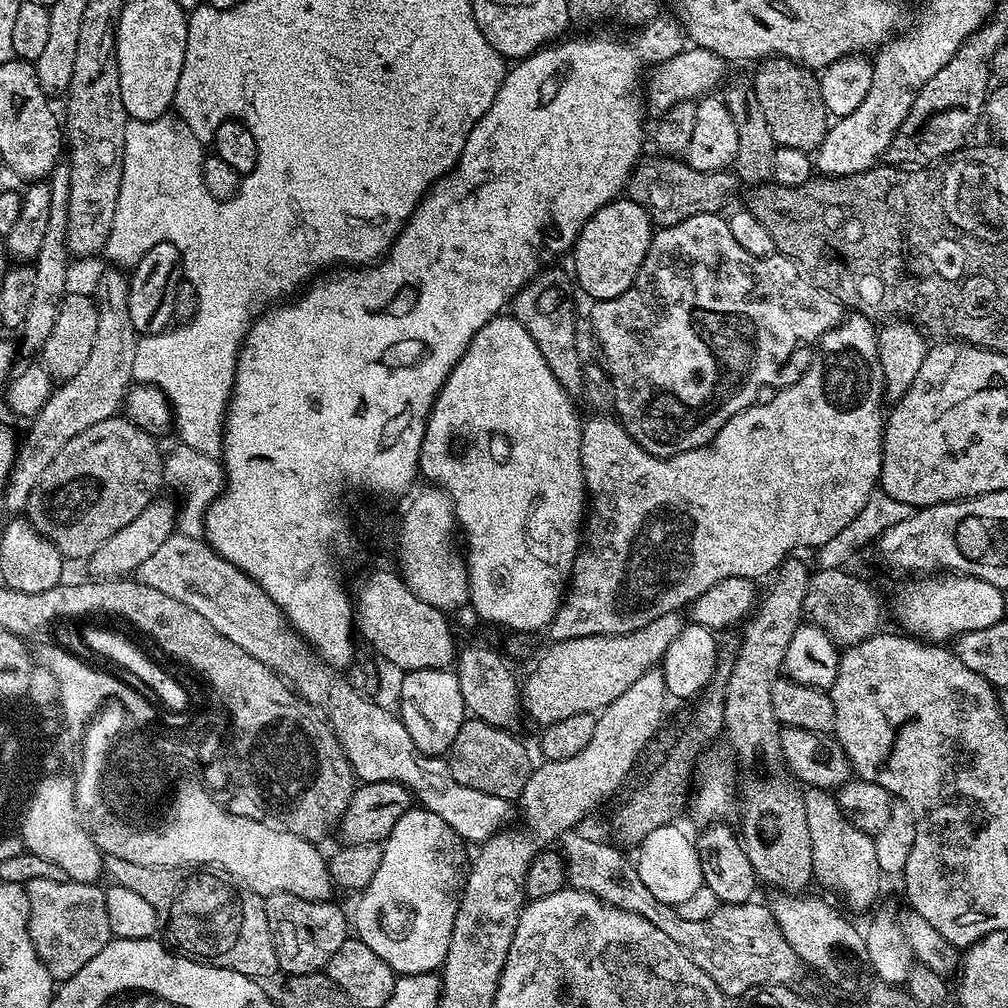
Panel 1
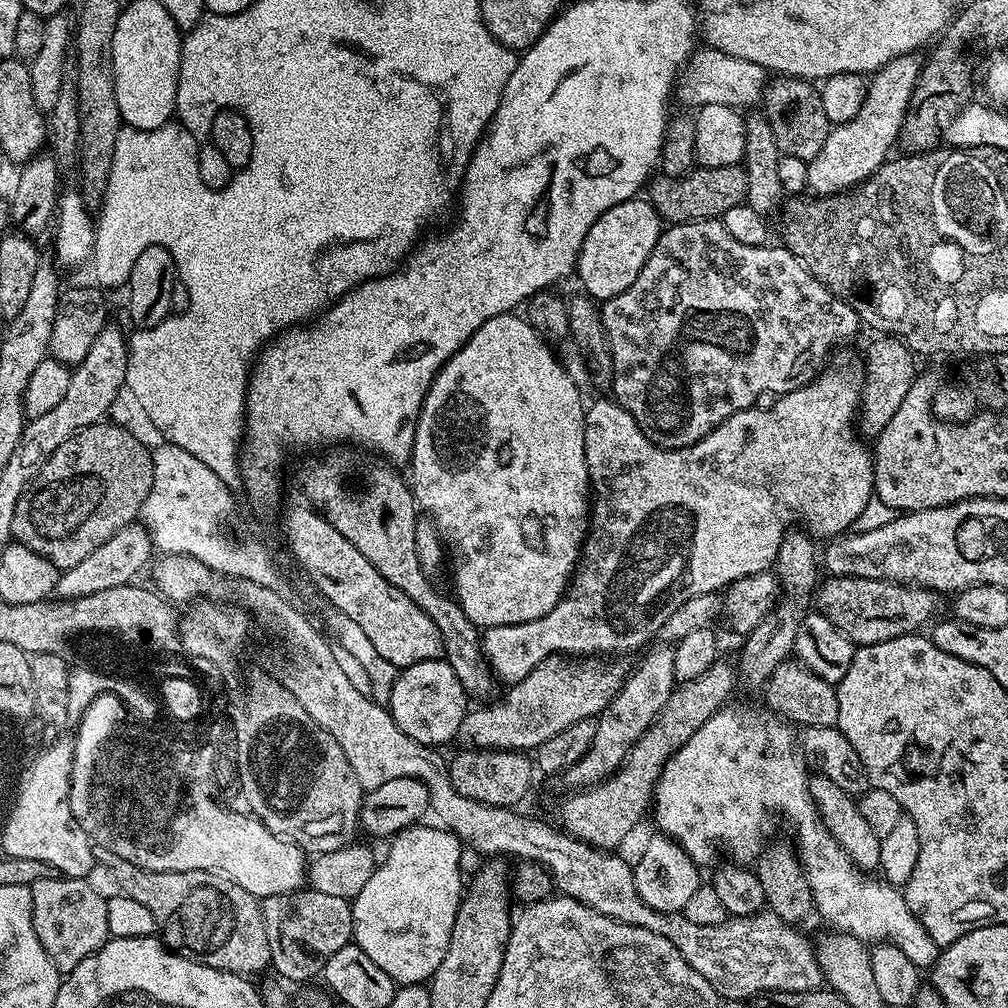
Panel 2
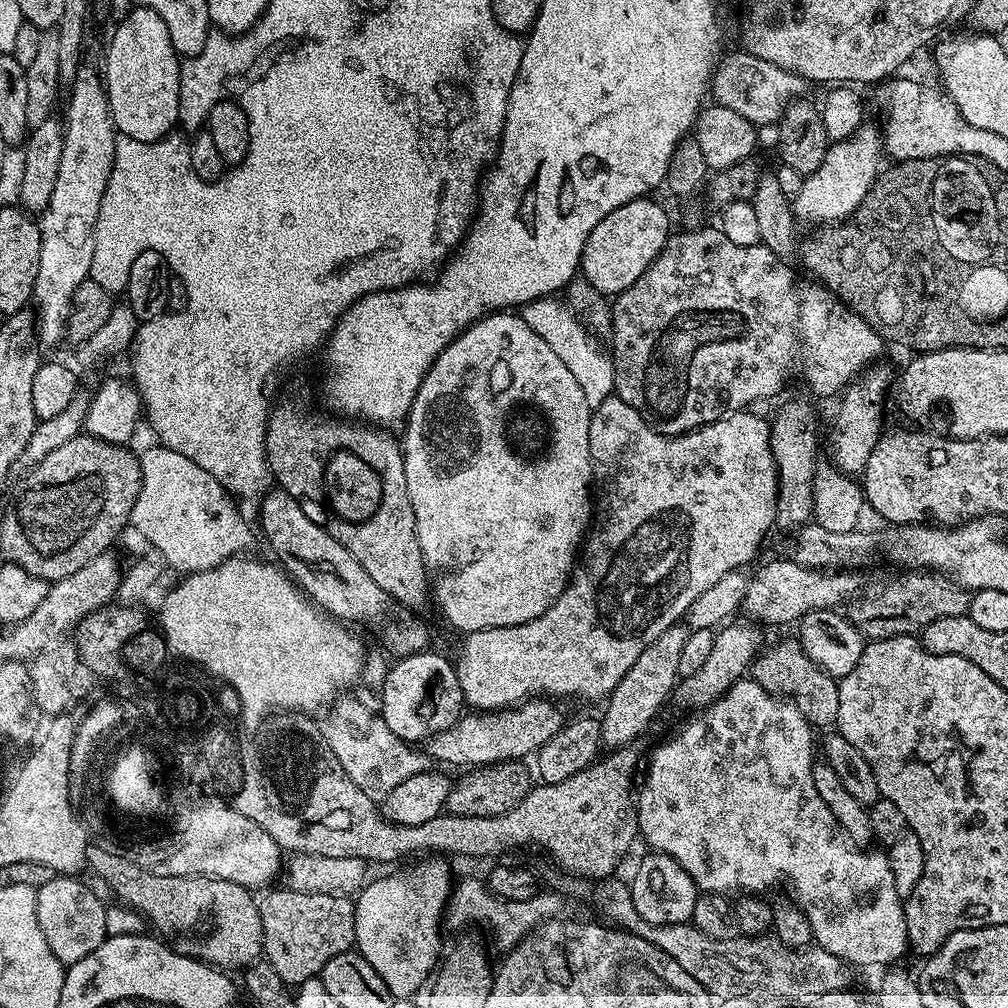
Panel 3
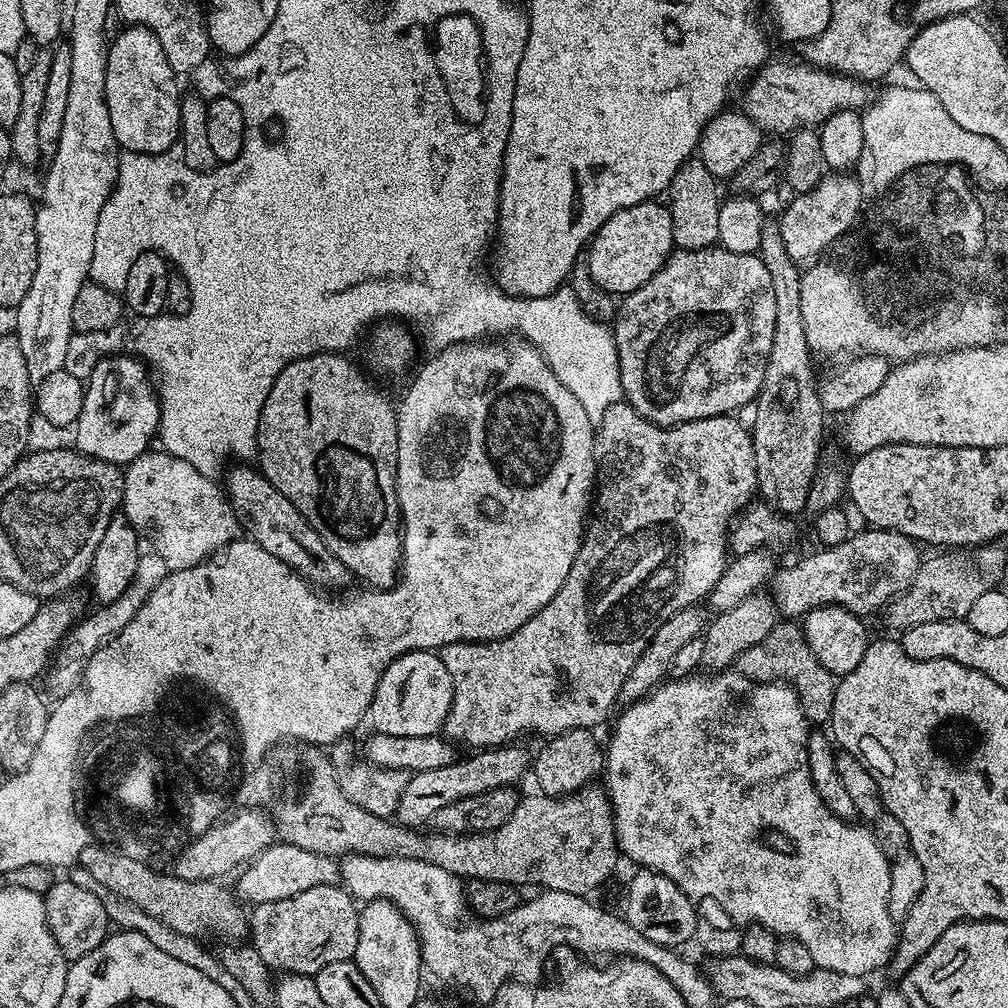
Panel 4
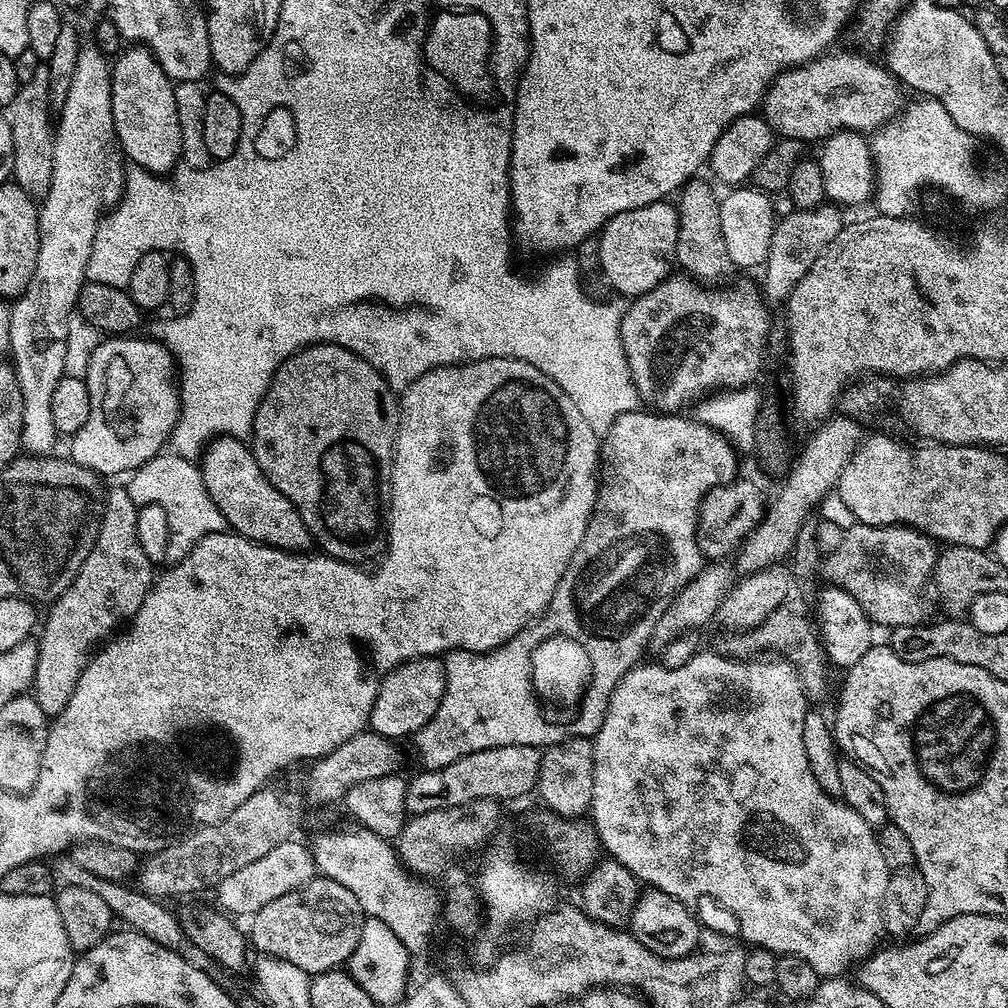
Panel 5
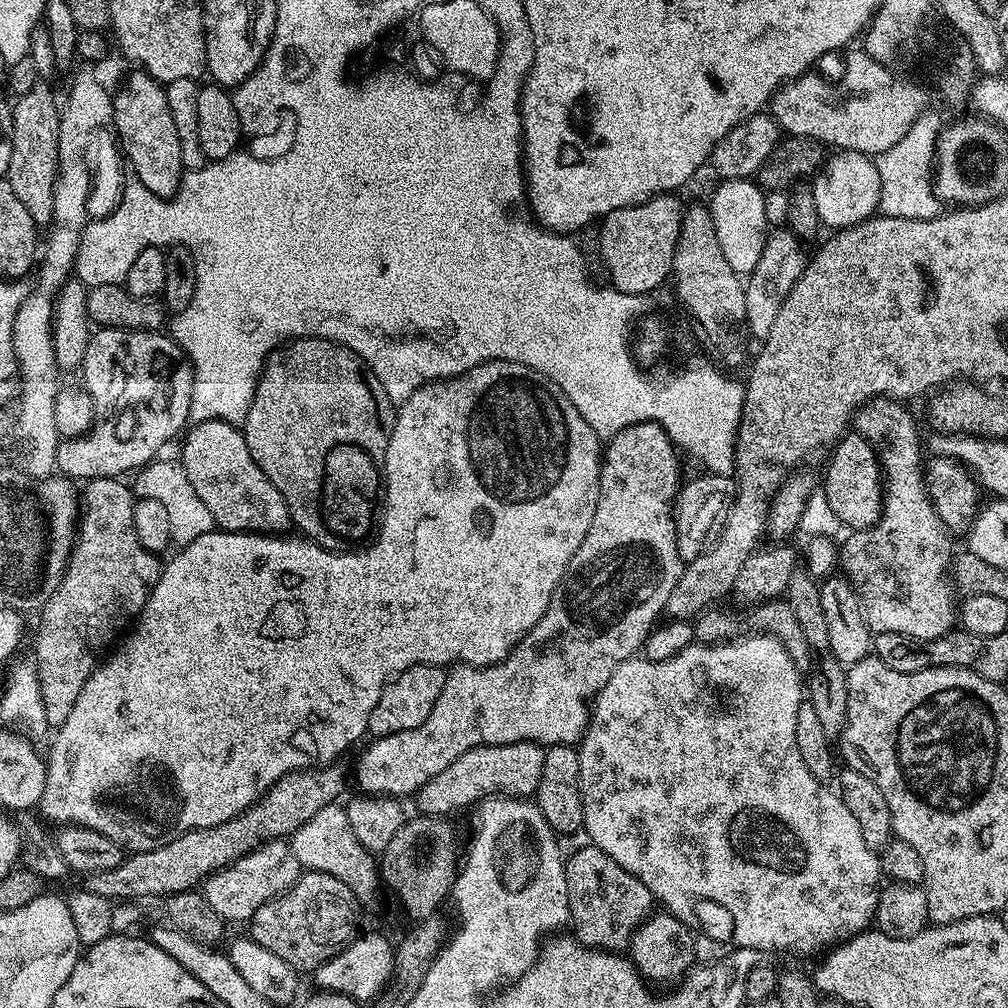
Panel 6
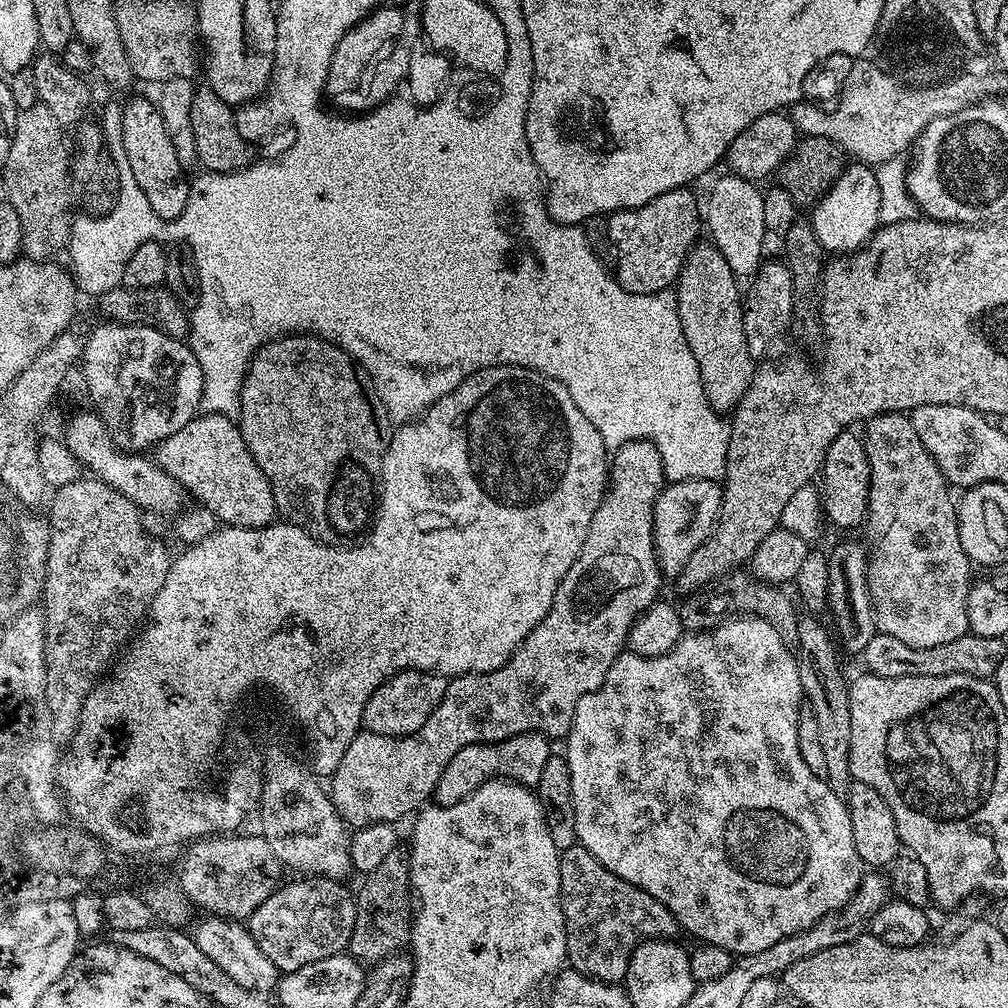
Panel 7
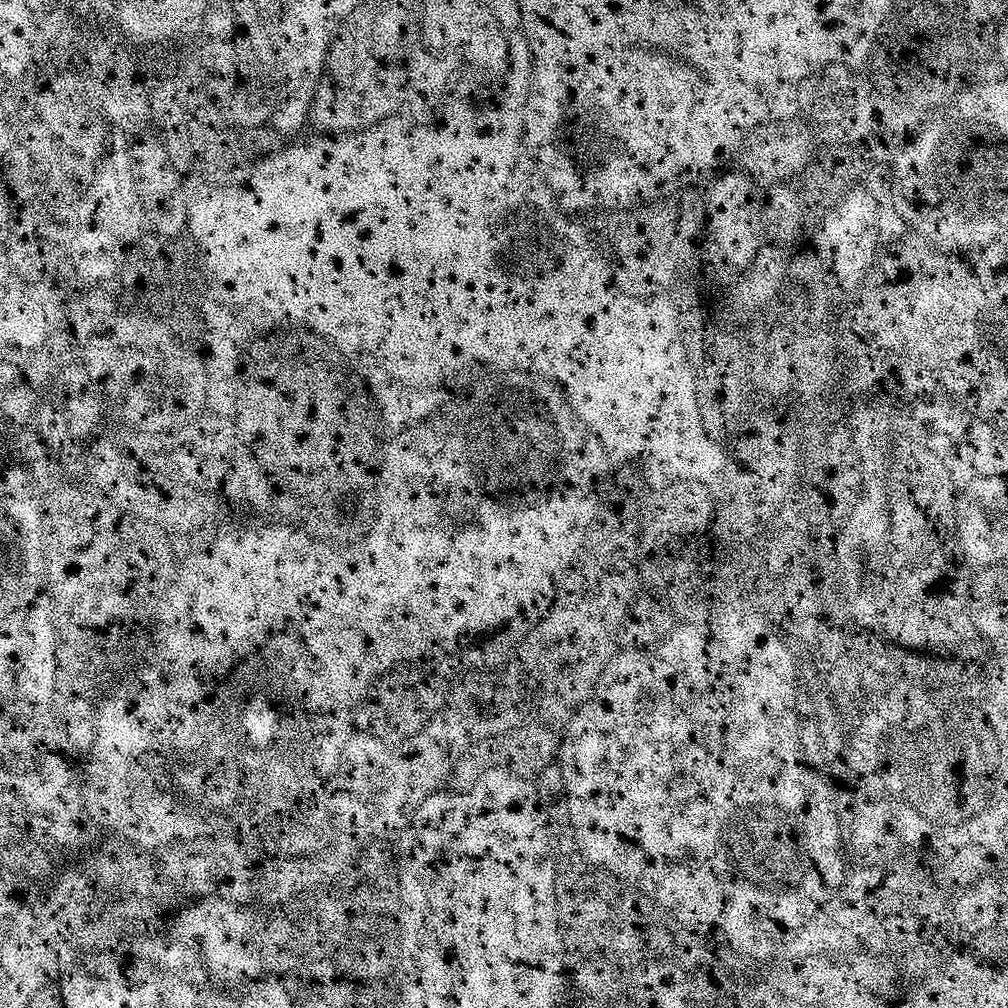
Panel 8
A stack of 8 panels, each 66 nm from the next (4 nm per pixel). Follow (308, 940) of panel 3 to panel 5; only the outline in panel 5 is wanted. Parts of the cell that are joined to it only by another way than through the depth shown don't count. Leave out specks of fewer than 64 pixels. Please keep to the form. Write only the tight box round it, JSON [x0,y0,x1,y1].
[250,875,365,974]

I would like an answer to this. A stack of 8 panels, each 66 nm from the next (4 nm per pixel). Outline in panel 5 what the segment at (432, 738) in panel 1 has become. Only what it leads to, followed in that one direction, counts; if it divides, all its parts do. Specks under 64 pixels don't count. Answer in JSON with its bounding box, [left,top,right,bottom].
[368,656,445,738]

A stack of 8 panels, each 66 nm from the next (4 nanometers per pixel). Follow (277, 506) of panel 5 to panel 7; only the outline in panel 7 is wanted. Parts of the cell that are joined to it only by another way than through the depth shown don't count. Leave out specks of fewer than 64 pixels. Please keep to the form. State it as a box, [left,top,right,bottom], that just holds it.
[154,414,278,528]

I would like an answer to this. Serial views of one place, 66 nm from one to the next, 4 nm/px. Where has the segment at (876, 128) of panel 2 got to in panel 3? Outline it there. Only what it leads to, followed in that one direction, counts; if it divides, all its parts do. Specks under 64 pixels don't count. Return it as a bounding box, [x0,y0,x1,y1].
[791,126,882,226]

